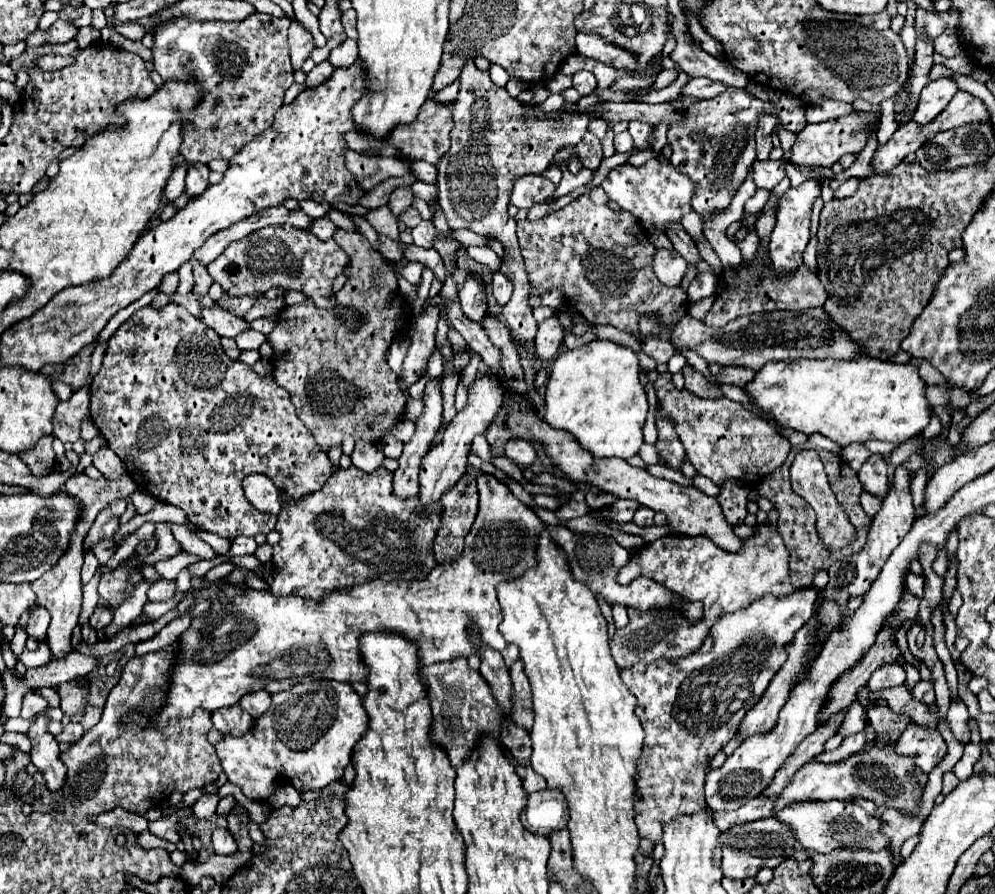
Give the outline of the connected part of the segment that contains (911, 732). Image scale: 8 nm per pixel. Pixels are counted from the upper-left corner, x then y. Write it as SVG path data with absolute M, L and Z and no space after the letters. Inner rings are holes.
M915 724L907 726L907 730L901 734L897 742L897 748L899 748L899 756L913 758L913 762L927 774L947 754L947 744L939 732L933 732L929 728L921 728Z

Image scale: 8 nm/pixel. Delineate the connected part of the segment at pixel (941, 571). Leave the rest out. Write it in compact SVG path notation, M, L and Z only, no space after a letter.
M947 545L938 552L937 558L932 564L932 569L937 575L939 575L942 579L945 576L945 572L947 570Z

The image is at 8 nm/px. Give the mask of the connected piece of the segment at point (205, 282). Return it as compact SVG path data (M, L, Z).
M193 262L193 276L195 276L195 286L193 286L193 294L199 298L199 296L205 296L207 290L211 288L213 280L211 276L207 274L207 268L201 266L199 262Z

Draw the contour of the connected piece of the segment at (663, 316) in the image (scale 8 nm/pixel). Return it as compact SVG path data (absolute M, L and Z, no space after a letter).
M593 188L591 196L579 196L565 208L537 220L537 222L517 222L517 238L521 246L521 254L525 258L531 294L539 296L545 290L563 290L565 298L571 306L579 304L579 314L585 316L591 324L611 324L619 330L627 330L635 334L639 328L639 316L659 316L659 320L667 320L673 324L681 320L687 312L687 296L685 292L675 286L669 288L661 284L653 274L653 254L655 246L643 234L639 220L635 220L629 212L613 212L607 208L607 194L601 188Z

